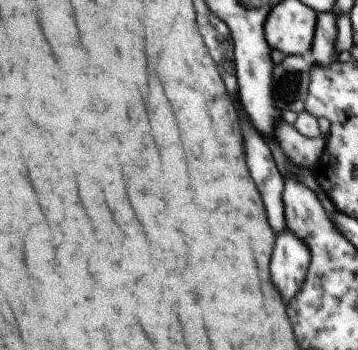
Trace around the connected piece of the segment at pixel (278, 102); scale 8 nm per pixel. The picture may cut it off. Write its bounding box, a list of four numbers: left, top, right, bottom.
[272,56,311,114]

